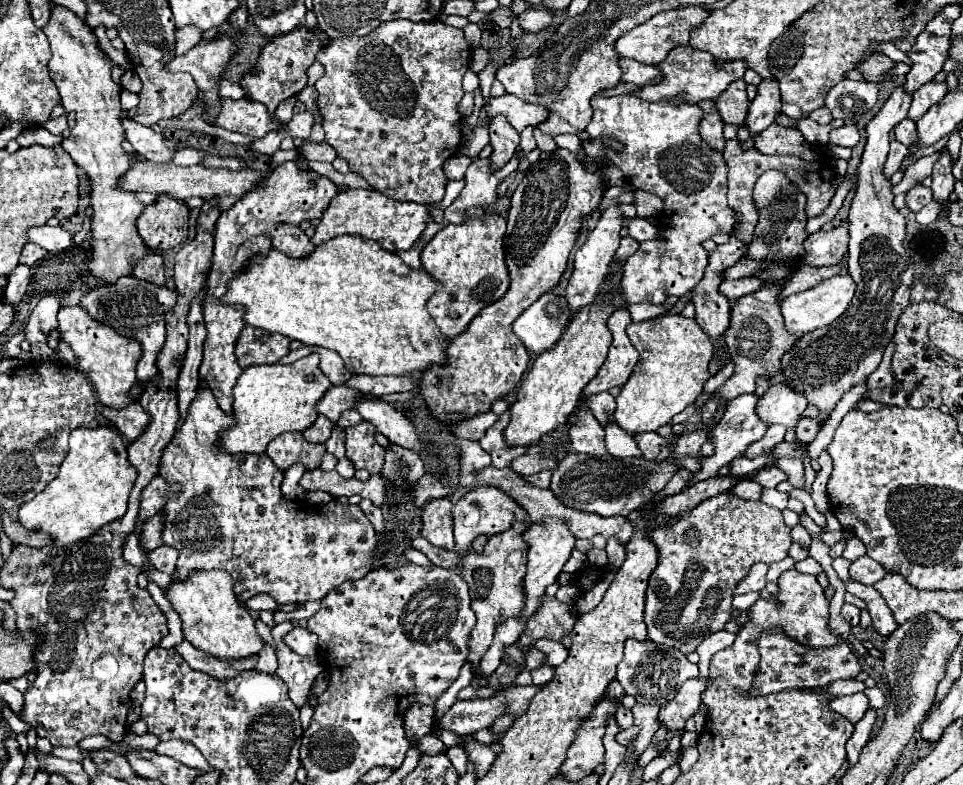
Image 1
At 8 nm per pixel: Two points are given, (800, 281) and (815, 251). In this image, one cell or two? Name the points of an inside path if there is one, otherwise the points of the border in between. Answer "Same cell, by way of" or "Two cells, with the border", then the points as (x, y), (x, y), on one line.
Two cells, with the border (798, 266), (804, 264), (809, 264), (810, 266), (815, 267), (835, 266), (836, 264), (843, 262)

